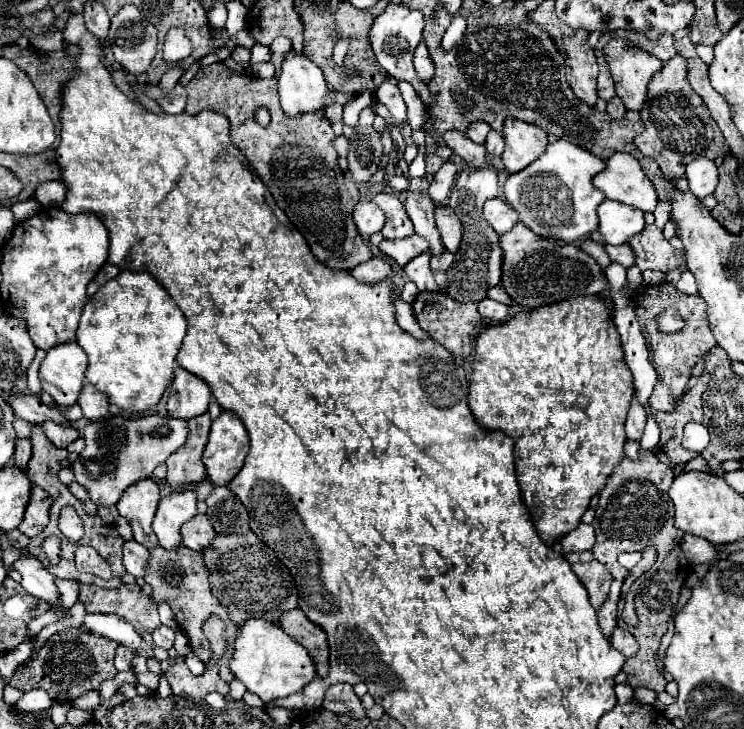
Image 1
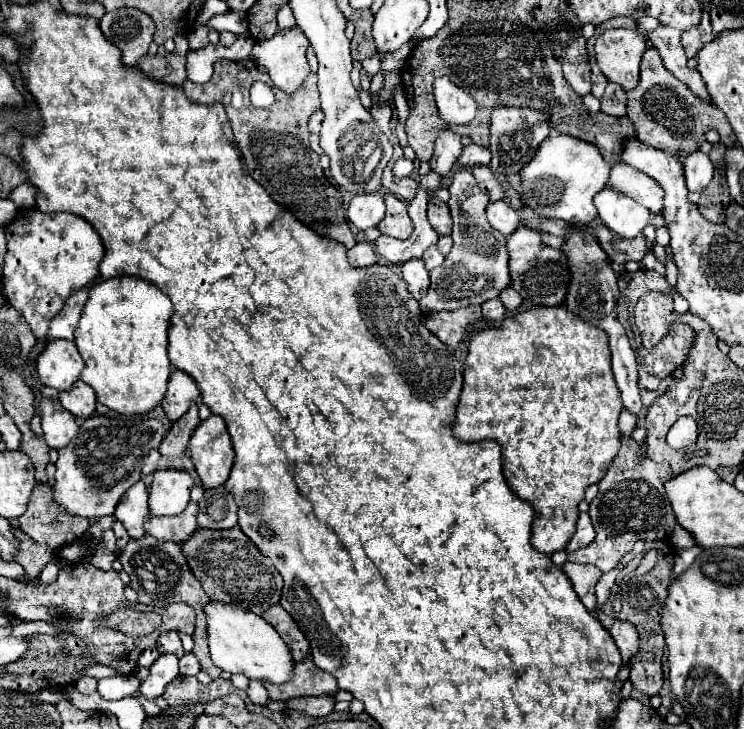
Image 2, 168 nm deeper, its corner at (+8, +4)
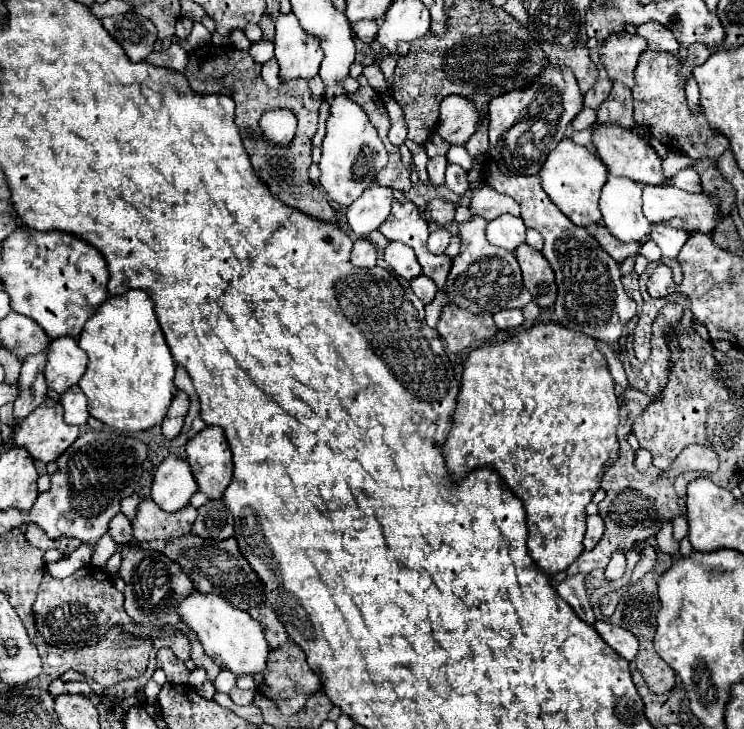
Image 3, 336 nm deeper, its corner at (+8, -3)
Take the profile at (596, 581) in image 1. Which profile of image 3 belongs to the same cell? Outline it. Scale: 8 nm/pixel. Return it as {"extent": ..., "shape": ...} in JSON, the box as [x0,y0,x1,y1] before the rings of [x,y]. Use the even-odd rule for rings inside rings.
{"extent":[556,573,596,625],"shape":[[[578,573],[572,577],[566,577],[564,581],[560,581],[556,585],[558,593],[562,599],[566,599],[566,603],[576,611],[576,615],[586,621],[588,625],[594,625],[596,617],[588,599],[588,591],[586,591],[586,575]]]}

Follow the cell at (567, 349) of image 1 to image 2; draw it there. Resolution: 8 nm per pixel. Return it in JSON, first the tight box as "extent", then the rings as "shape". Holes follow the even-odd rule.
{"extent":[452,306,622,556],"shape":[[[538,306],[506,318],[500,328],[472,336],[464,366],[464,388],[452,432],[460,442],[494,440],[502,448],[504,476],[512,492],[534,506],[530,544],[552,556],[566,550],[578,520],[578,502],[588,486],[598,484],[620,448],[618,414],[622,400],[610,368],[608,336],[564,306]]]}

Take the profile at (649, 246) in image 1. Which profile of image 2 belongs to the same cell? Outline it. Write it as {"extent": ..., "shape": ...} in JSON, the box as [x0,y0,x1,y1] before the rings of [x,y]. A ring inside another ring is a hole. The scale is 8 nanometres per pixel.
{"extent":[596,226,648,264],"shape":[[[596,226],[596,238],[600,246],[606,250],[606,254],[618,264],[624,264],[630,260],[640,262],[648,250],[644,236],[636,236],[628,240],[622,236],[614,236],[614,232],[610,232],[610,228],[606,226]]]}

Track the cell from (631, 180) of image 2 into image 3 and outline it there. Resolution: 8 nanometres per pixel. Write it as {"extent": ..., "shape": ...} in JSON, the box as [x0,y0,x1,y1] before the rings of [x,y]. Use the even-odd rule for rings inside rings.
{"extent":[642,185,718,233],"shape":[[[642,185],[644,215],[650,221],[670,221],[672,217],[682,217],[686,221],[686,231],[710,233],[718,225],[718,199],[708,199],[708,195],[688,195],[678,187],[662,185]]]}

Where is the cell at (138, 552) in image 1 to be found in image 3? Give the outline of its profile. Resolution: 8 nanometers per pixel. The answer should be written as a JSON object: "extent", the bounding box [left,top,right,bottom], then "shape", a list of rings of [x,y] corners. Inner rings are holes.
{"extent":[108,513,134,545],"shape":[[[118,513],[118,515],[110,521],[108,535],[110,535],[118,545],[126,545],[126,543],[130,543],[130,541],[134,539],[134,535],[132,535],[132,525],[130,525],[130,521],[128,521],[122,513]]]}

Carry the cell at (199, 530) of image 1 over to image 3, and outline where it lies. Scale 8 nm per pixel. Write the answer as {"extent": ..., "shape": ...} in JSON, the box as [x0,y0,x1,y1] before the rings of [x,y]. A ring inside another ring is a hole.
{"extent":[132,499,198,541],"shape":[[[142,499],[138,507],[138,515],[132,521],[136,541],[152,541],[152,539],[170,539],[188,535],[198,511],[192,505],[186,505],[182,511],[164,513],[152,499]]]}

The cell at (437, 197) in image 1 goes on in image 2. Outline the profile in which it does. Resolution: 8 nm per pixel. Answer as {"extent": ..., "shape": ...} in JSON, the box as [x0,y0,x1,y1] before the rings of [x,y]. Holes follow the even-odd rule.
{"extent":[430,128,462,176],"shape":[[[442,128],[440,130],[440,140],[436,142],[434,156],[430,160],[432,170],[438,172],[440,176],[448,176],[448,172],[452,170],[456,158],[460,156],[460,150],[462,150],[460,136],[456,132],[452,132],[450,128]]]}

